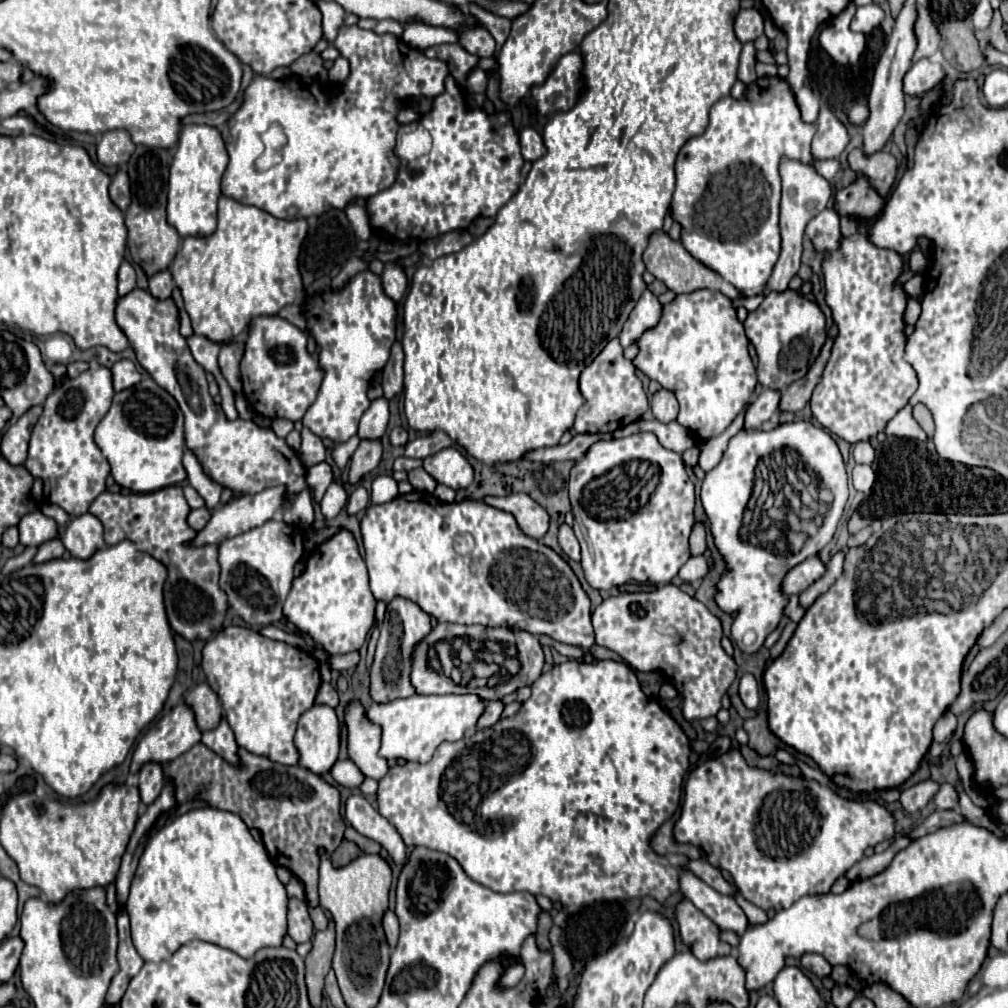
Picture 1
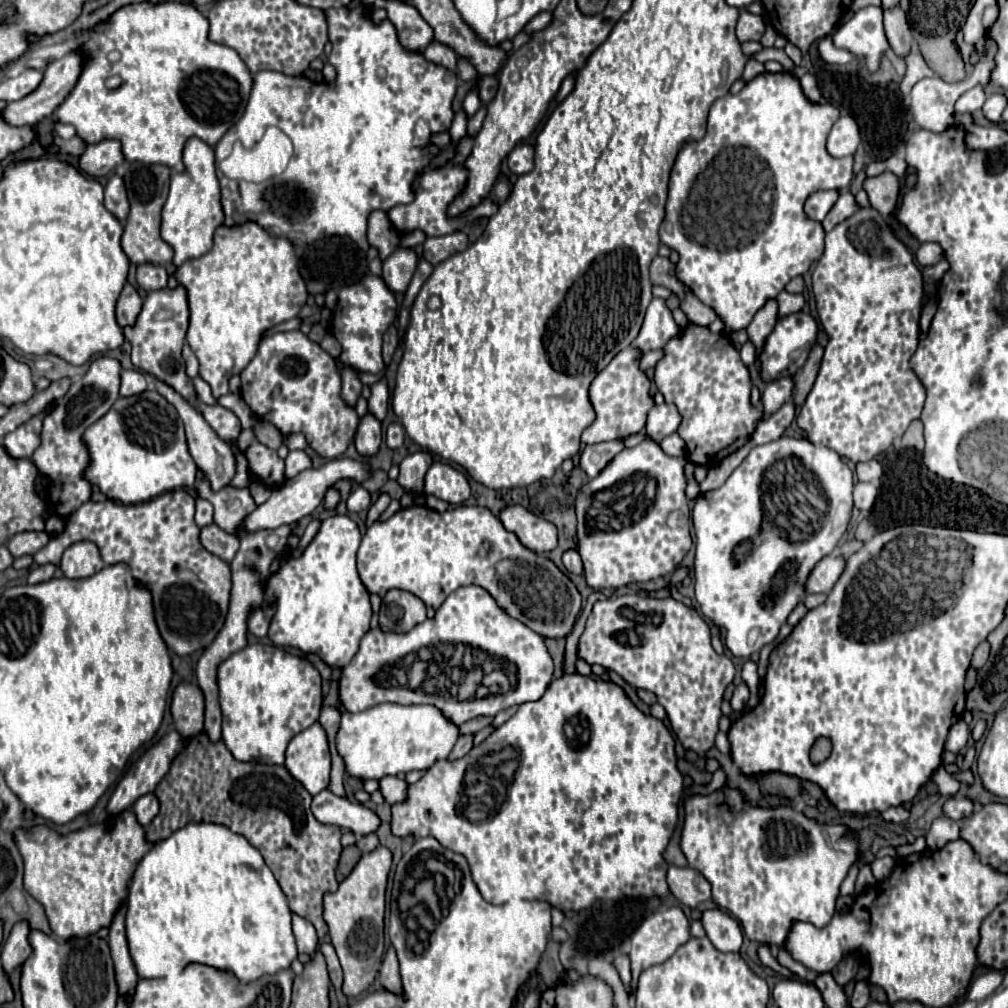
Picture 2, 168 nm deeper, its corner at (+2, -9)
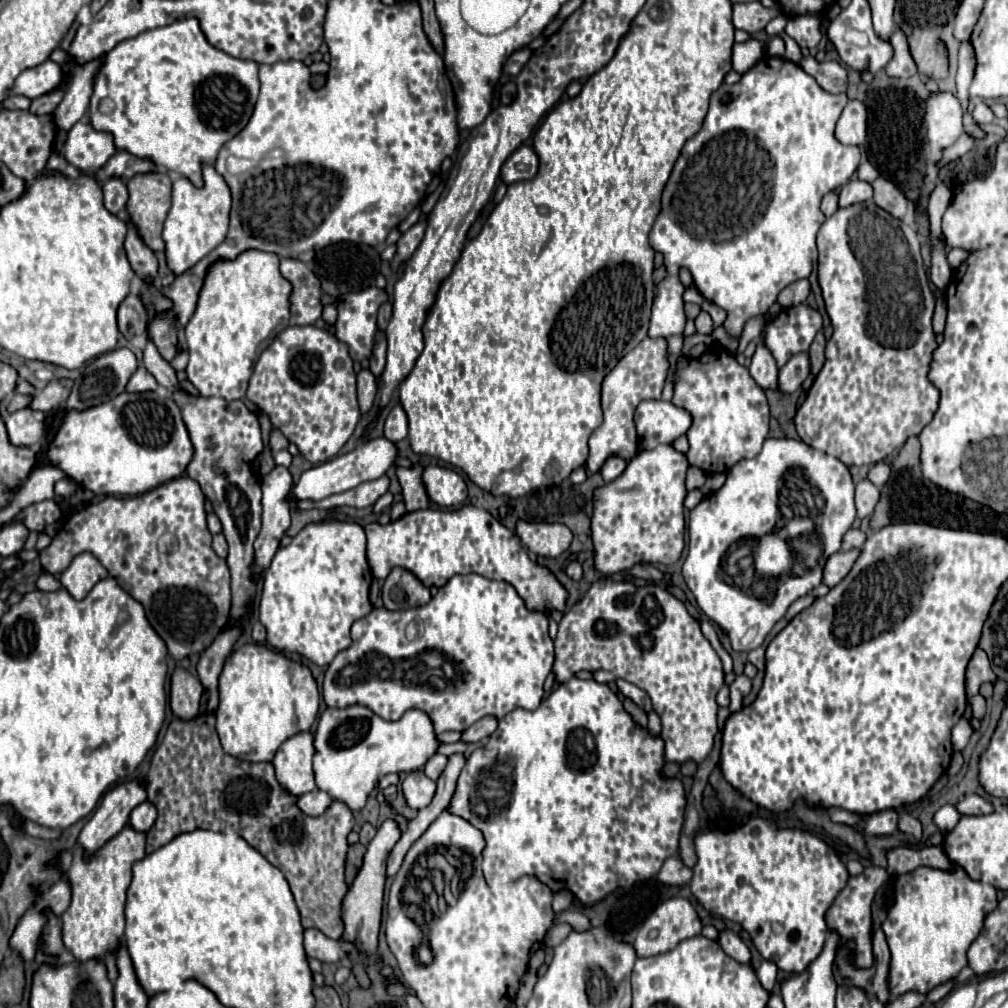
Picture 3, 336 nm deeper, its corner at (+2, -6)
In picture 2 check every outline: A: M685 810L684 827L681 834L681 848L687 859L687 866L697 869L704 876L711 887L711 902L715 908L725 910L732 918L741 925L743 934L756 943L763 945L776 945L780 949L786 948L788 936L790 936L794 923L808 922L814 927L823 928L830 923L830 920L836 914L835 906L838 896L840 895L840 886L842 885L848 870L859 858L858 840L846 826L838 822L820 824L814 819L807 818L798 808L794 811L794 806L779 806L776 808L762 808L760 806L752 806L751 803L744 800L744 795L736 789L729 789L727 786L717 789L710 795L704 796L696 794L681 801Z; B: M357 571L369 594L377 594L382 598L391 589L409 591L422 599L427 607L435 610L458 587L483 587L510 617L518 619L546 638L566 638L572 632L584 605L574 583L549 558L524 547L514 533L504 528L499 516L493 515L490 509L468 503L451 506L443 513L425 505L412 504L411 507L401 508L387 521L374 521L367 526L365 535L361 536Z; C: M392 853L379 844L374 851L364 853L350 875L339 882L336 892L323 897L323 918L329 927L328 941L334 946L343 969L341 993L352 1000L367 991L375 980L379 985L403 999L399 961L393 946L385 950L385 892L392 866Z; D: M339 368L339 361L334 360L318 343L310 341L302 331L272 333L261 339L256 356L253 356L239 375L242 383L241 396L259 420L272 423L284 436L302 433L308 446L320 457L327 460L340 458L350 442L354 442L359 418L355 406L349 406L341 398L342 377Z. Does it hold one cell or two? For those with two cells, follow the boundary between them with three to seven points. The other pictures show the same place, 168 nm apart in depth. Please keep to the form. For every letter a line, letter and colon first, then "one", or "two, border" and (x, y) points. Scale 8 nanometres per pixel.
A: one
B: one
C: two, border (386, 950), (382, 956), (377, 979)
D: one

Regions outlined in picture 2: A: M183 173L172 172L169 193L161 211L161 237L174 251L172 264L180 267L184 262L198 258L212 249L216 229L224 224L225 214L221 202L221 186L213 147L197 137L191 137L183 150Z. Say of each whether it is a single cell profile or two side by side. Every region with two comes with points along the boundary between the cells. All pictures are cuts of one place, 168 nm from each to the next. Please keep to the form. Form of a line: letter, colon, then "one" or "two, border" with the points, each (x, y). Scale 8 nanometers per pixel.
A: one

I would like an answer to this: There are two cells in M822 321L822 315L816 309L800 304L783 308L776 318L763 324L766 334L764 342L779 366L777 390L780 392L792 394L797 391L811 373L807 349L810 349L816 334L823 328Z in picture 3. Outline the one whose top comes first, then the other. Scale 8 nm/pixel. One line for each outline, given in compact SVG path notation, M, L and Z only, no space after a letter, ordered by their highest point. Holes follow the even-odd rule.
M800 304L783 308L776 318L764 323L764 342L777 366L784 366L791 356L810 349L816 334L823 328L822 321L816 309Z
M807 351L791 356L784 366L779 367L777 390L784 394L792 394L801 388L810 373Z

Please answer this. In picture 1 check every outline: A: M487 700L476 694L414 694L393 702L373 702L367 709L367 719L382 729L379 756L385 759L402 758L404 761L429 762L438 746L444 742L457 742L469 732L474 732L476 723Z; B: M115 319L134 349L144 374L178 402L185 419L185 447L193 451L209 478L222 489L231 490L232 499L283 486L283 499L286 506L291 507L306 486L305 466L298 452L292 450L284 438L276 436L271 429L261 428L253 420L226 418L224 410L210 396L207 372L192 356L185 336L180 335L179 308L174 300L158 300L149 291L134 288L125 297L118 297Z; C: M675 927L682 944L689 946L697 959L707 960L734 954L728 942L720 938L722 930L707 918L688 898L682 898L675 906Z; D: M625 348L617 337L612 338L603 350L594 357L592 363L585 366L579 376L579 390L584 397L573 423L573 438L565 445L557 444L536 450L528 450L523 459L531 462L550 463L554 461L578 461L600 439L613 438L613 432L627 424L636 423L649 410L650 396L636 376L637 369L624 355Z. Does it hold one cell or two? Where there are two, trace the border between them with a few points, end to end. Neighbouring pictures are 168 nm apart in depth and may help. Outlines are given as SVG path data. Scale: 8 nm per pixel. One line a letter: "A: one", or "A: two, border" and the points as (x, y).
A: one
B: one
C: one
D: two, border (573, 433), (593, 433), (612, 433)

